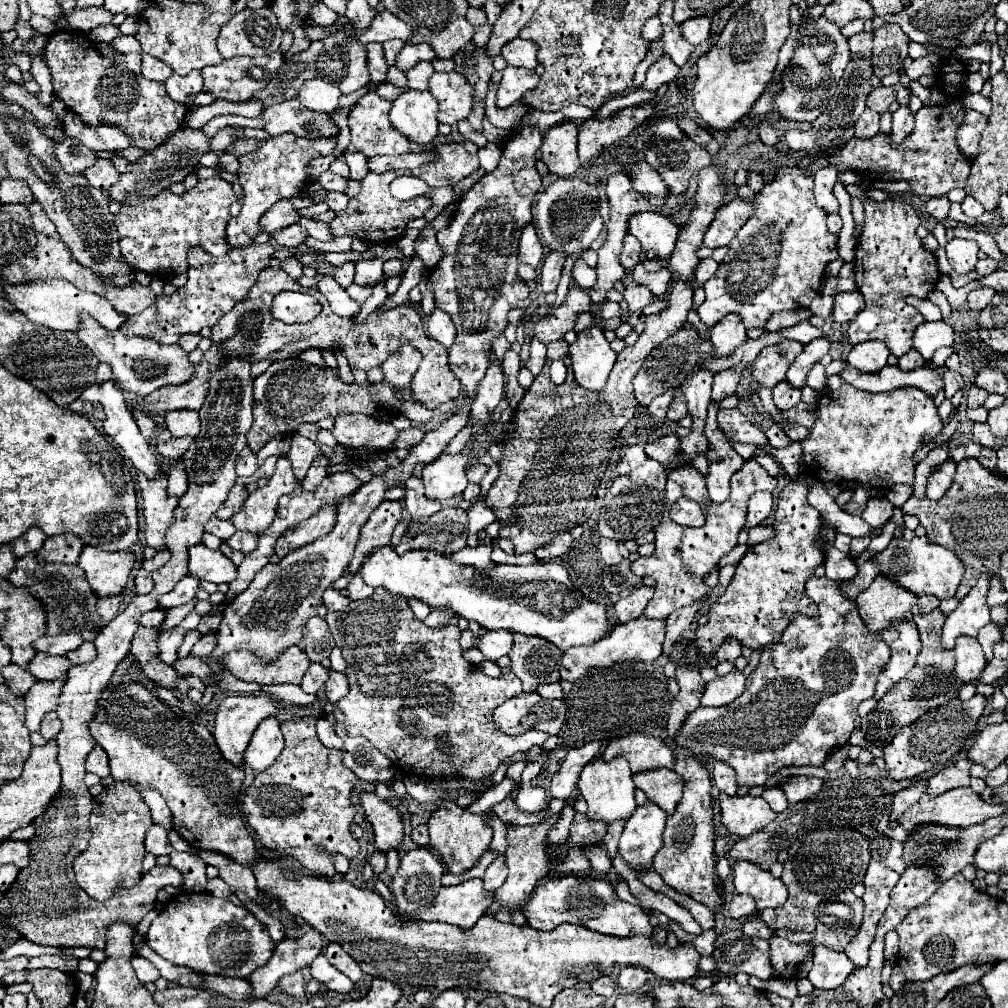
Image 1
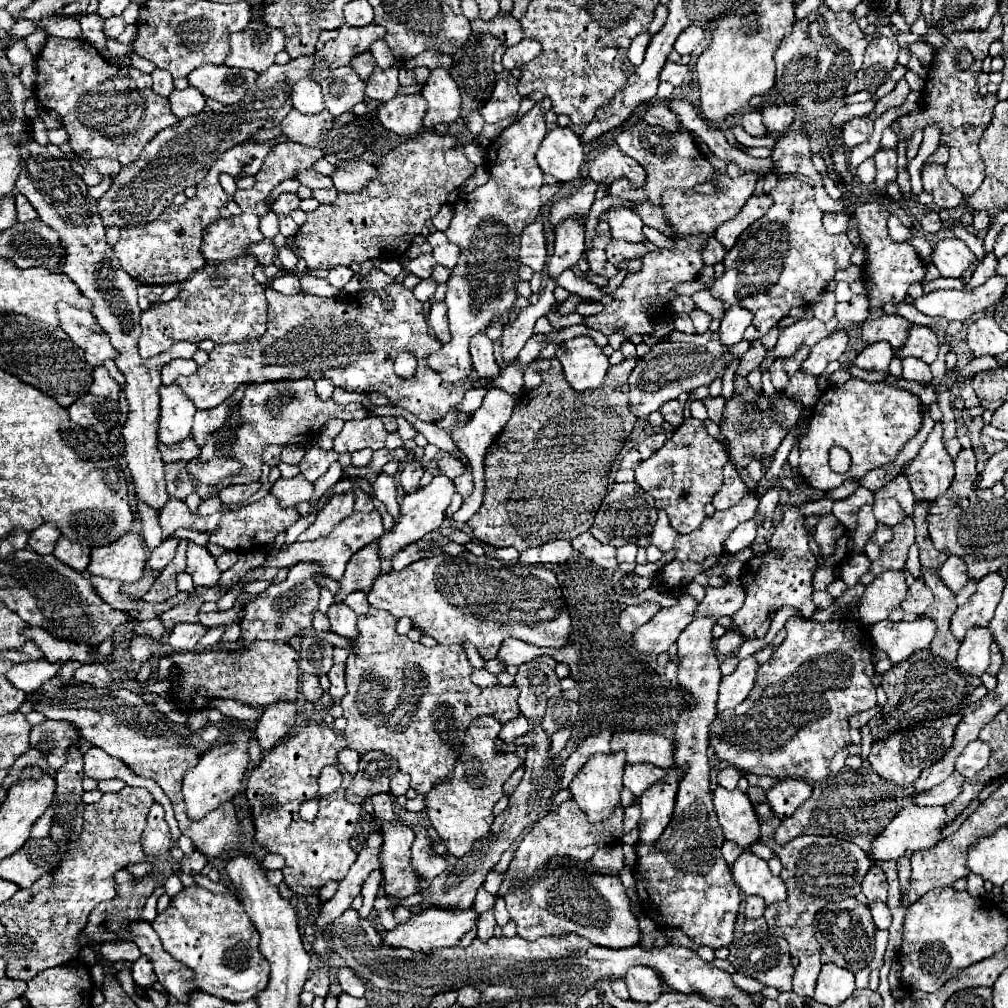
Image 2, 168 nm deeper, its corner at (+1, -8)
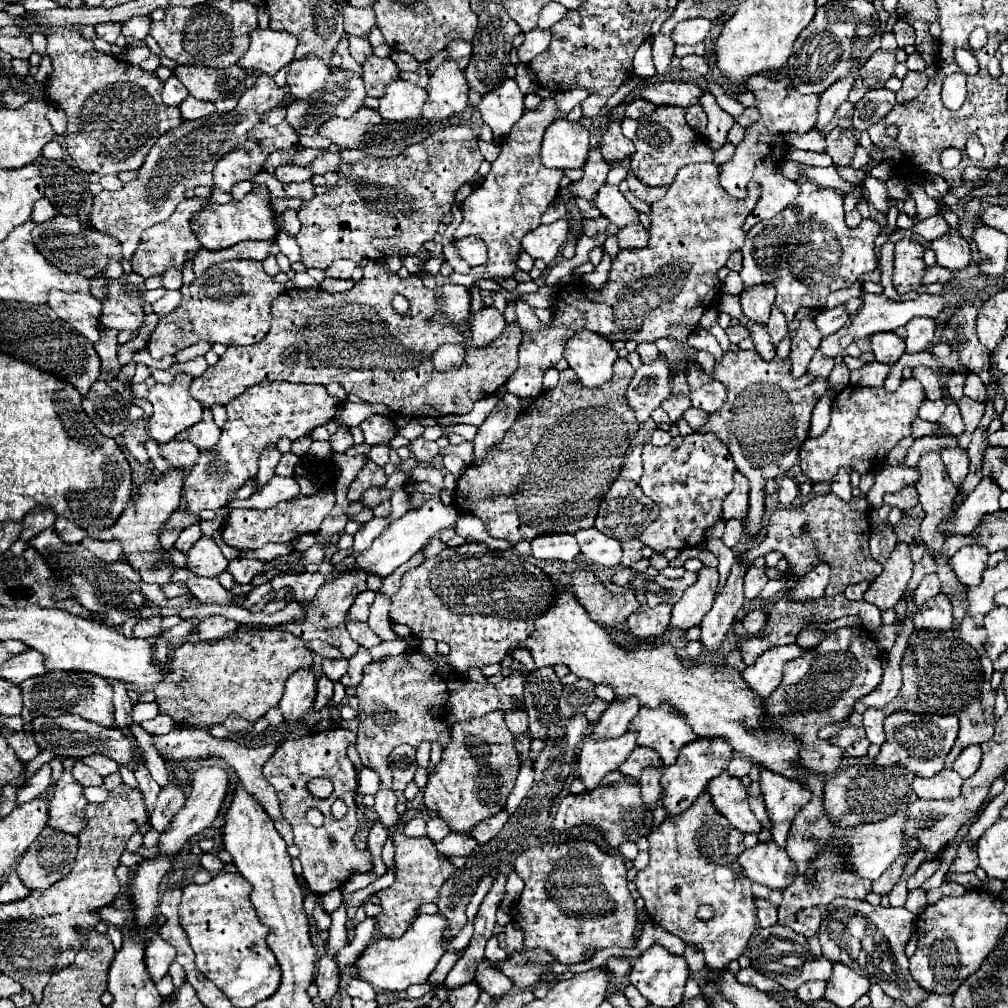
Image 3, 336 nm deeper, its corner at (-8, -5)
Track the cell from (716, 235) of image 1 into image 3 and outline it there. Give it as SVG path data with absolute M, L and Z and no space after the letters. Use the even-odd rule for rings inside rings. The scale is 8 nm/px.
M755 75L747 81L747 89L755 93L757 103L755 107L761 111L761 119L745 129L745 139L741 145L737 145L735 155L731 161L723 163L720 169L719 183L732 196L739 199L747 196L748 182L755 181L761 185L761 199L751 211L751 215L743 223L743 231L749 231L755 223L763 219L771 219L777 213L781 213L799 193L799 185L795 181L789 181L787 177L777 171L777 159L783 159L785 143L781 139L781 131L797 131L805 133L815 127L817 119L817 95L801 95L793 89L791 81L787 77L783 79L769 79L765 75Z

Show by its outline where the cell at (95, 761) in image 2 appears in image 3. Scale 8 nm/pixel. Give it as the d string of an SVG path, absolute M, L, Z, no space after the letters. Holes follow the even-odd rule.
M101 754L89 755L89 757L83 759L83 763L89 765L89 767L93 767L101 777L107 777L107 775L115 773L119 767L115 761Z

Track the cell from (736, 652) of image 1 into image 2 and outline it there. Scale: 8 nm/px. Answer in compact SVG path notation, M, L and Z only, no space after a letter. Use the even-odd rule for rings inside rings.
M728 630L722 638L718 638L716 648L722 656L730 656L742 644L742 634L738 630Z

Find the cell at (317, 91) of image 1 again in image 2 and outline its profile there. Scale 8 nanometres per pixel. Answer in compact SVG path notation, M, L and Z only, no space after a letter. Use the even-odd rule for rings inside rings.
M302 78L292 86L292 104L302 114L318 114L324 110L324 100L320 92L320 84L312 78Z

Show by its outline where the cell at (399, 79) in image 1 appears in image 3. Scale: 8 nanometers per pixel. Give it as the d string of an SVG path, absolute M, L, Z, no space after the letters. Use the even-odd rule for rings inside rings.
M371 55L365 63L363 63L363 81L365 81L365 89L369 97L381 97L383 89L389 85L389 81L399 77L399 69L397 65L389 59L389 57L375 57Z

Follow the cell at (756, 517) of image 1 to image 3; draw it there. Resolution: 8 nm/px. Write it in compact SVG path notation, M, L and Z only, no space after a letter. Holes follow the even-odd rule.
M783 477L783 479L779 481L777 495L779 495L779 501L781 501L783 505L791 505L793 499L797 497L797 483L795 483L793 479L789 479L789 477Z

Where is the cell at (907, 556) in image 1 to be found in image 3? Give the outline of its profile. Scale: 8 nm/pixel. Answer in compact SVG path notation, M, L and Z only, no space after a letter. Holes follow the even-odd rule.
M979 545L963 547L953 555L953 571L959 577L959 581L965 583L967 587L979 585L981 575L987 569L987 559L989 553L985 551L985 547Z

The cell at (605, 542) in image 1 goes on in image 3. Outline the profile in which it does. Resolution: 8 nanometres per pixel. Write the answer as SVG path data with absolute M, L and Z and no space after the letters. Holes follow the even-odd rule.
M595 527L591 529L579 529L575 533L577 543L581 547L581 553L603 565L603 567L617 567L621 563L621 555L623 555L623 547L617 539L611 539L607 535L603 535L601 531L597 531Z

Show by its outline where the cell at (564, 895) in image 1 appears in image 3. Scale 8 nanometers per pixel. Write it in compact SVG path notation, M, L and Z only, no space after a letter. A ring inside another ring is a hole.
M565 841L565 843L559 843L559 845L541 845L541 847L523 851L517 857L517 861L513 863L513 869L525 881L525 889L523 889L519 901L511 909L513 921L521 927L523 935L525 935L525 943L523 943L525 947L541 947L541 949L547 949L551 955L557 957L559 963L569 965L569 963L585 963L585 961L591 961L591 957L587 955L589 951L599 951L599 949L607 949L607 947L613 947L613 945L625 947L625 949L633 949L637 945L637 937L635 937L635 933L637 933L637 909L635 909L635 899L631 897L631 893L627 889L627 869L625 869L625 859L621 855L603 853L597 845L593 845L589 841Z

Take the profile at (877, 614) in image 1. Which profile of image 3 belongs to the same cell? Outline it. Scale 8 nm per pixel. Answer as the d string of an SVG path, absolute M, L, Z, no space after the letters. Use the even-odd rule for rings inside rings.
M899 543L885 563L883 571L865 591L865 601L877 605L881 611L893 609L903 597L913 575L913 561L907 543Z

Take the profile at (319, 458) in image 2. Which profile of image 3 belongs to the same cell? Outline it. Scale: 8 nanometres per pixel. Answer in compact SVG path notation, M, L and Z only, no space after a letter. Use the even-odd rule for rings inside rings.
M341 427L333 437L331 437L331 451L333 455L335 453L347 453L349 447L353 447L353 439L351 439L351 433L349 433L349 427Z

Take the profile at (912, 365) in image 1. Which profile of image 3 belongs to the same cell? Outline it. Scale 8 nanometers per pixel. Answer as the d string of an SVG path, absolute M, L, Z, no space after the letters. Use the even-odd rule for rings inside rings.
M919 365L913 369L913 377L921 381L921 385L925 387L925 393L927 393L927 399L939 399L943 395L941 387L939 387L939 375L931 369L931 367L925 367L925 365Z

